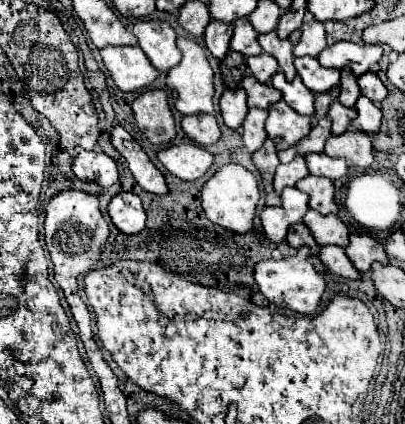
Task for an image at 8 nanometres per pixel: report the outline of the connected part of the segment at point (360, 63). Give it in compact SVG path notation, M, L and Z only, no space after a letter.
M341 40L333 46L327 46L321 54L319 54L319 62L327 68L345 68L349 66L353 70L355 76L365 74L373 64L377 64L383 56L383 48L381 46L371 46L371 44L355 44L355 42L347 42Z

